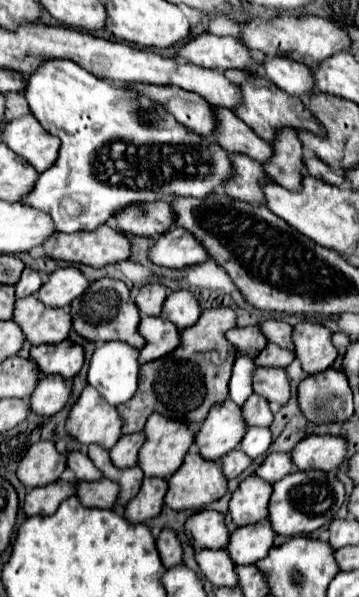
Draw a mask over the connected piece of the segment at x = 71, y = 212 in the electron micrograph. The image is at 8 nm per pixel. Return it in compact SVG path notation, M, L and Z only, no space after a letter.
M46 60L28 78L28 86L22 92L30 104L38 122L54 136L62 140L58 160L52 168L40 174L34 190L22 200L24 204L38 208L52 216L58 232L92 232L106 224L124 206L140 202L172 202L172 198L206 198L220 192L224 178L232 174L230 154L216 142L216 138L200 136L186 126L180 126L176 118L148 96L140 96L134 88L100 80L68 60Z

